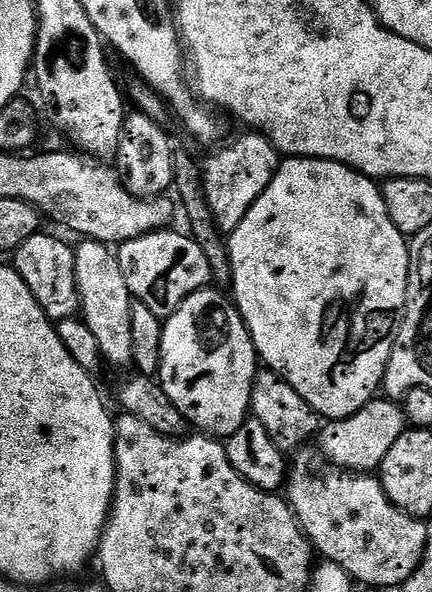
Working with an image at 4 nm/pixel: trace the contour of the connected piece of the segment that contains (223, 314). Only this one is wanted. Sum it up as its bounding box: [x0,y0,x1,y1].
[158,287,258,439]

